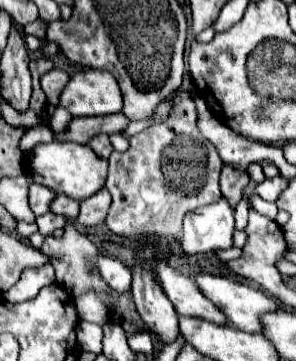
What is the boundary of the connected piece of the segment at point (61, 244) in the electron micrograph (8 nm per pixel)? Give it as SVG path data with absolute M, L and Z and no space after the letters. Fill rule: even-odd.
M67 221L61 239L55 239L53 235L49 237L45 237L40 250L45 251L45 255L57 255L57 259L61 259L55 267L57 283L61 283L69 295L77 297L89 289L97 293L111 291L95 273L89 271L91 261L99 251L83 233L75 229L73 221Z

